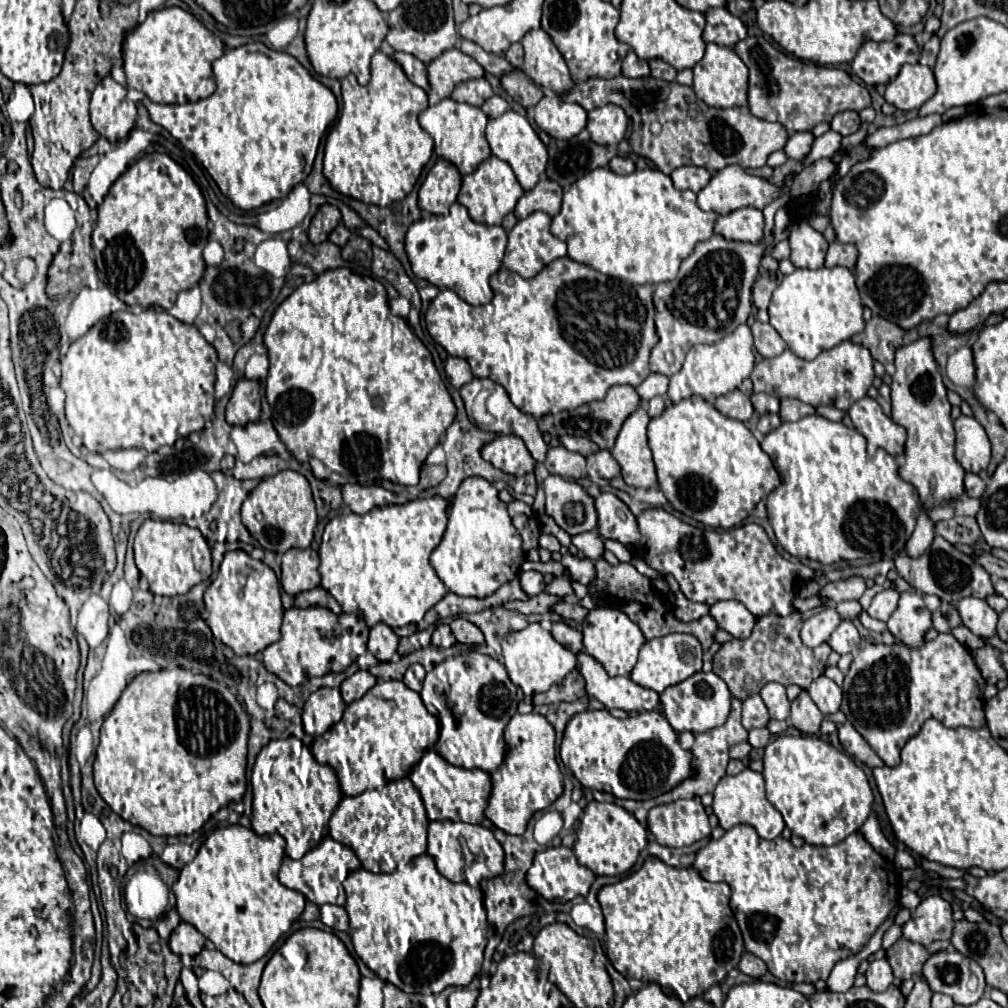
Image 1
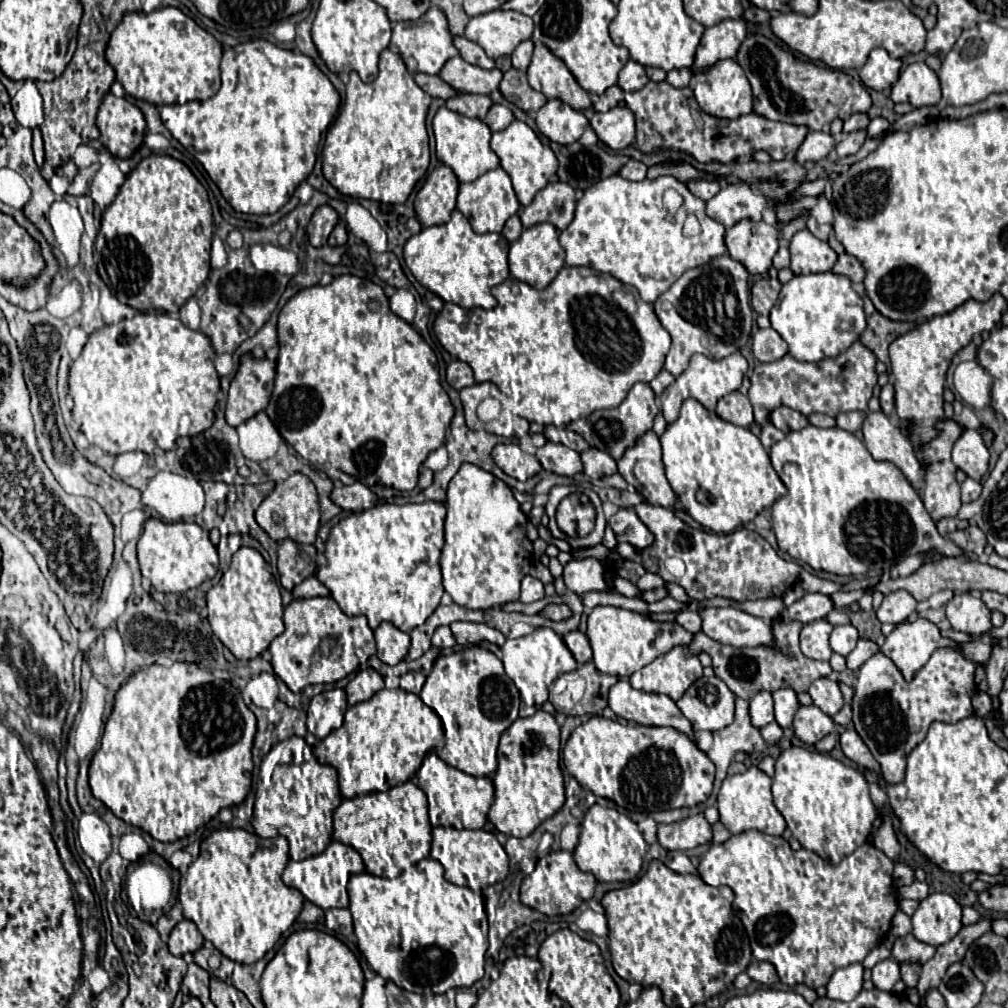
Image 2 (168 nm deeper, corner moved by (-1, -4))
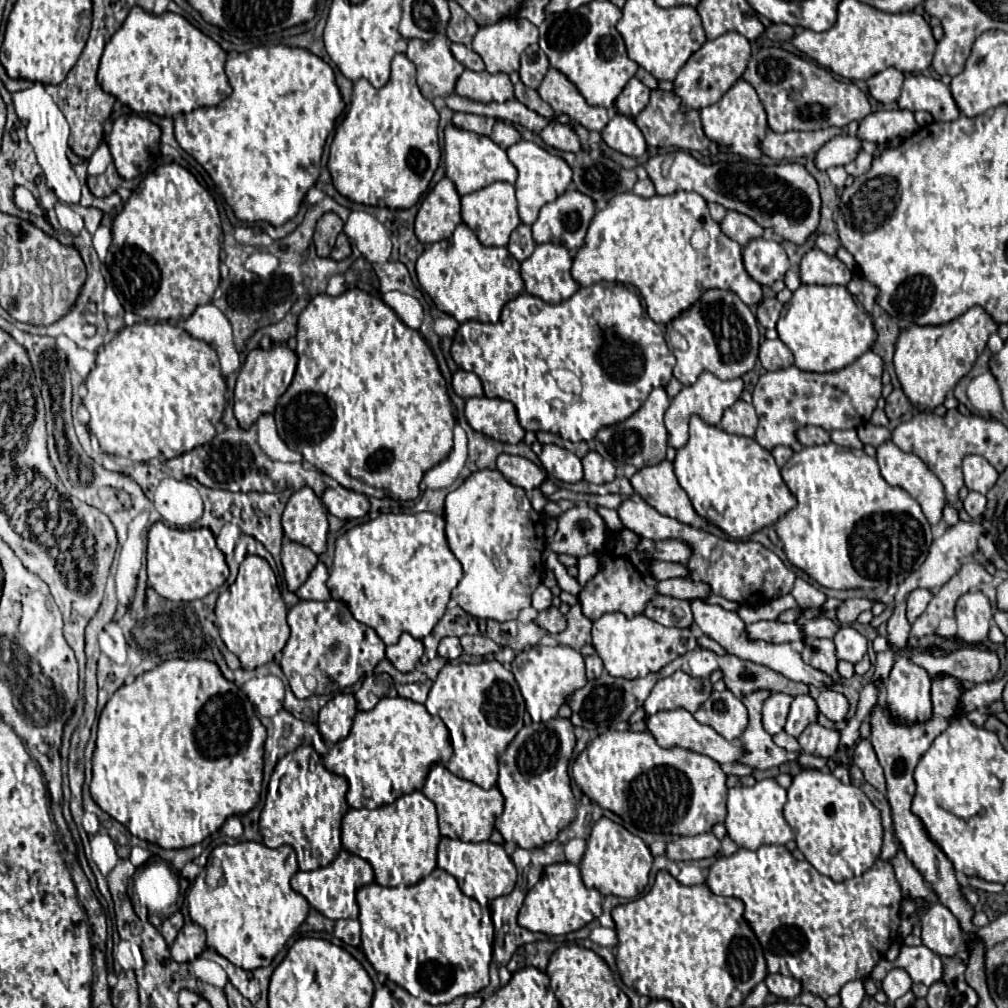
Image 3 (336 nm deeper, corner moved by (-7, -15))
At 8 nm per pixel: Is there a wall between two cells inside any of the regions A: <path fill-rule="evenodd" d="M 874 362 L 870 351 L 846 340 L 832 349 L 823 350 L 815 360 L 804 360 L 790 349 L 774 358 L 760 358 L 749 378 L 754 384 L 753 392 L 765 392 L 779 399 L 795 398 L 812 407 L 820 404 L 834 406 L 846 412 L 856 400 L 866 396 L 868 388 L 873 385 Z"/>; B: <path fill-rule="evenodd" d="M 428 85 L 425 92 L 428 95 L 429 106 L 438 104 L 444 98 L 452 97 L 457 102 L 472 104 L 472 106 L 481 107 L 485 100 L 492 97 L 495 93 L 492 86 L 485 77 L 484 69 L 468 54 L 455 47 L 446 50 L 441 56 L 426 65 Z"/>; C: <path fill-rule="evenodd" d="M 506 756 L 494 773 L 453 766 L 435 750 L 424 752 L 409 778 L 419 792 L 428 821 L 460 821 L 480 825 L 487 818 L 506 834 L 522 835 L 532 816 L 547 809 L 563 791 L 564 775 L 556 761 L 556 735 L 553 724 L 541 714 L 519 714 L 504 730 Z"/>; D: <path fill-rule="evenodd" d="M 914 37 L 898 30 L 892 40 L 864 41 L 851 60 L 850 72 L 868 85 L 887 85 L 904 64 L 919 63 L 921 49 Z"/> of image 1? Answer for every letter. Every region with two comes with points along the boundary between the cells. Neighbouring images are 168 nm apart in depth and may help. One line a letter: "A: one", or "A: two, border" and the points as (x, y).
A: one
B: two, border (484, 77), (465, 79), (453, 89), (450, 94), (451, 96)
C: two, border (491, 773), (491, 787), (484, 809), (485, 816)
D: one

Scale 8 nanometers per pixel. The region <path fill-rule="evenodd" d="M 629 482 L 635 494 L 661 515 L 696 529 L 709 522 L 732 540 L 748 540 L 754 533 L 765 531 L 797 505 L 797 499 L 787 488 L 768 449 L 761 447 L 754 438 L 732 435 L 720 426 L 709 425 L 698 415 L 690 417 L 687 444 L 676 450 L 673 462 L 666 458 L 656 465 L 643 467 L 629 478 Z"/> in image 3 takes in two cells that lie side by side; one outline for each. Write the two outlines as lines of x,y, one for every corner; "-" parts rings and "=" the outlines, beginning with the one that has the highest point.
698,415
690,417
687,444
676,450
672,463
677,482
689,496
697,515
704,522
719,527
732,540
748,540
754,533
765,531
797,505
797,499
787,488
768,449
761,447
754,438
732,435
720,426
709,425
=
667,458
656,465
646,466
629,478
635,494
654,507
661,515
681,523
702,528
704,520
695,512
685,490
677,482
674,466

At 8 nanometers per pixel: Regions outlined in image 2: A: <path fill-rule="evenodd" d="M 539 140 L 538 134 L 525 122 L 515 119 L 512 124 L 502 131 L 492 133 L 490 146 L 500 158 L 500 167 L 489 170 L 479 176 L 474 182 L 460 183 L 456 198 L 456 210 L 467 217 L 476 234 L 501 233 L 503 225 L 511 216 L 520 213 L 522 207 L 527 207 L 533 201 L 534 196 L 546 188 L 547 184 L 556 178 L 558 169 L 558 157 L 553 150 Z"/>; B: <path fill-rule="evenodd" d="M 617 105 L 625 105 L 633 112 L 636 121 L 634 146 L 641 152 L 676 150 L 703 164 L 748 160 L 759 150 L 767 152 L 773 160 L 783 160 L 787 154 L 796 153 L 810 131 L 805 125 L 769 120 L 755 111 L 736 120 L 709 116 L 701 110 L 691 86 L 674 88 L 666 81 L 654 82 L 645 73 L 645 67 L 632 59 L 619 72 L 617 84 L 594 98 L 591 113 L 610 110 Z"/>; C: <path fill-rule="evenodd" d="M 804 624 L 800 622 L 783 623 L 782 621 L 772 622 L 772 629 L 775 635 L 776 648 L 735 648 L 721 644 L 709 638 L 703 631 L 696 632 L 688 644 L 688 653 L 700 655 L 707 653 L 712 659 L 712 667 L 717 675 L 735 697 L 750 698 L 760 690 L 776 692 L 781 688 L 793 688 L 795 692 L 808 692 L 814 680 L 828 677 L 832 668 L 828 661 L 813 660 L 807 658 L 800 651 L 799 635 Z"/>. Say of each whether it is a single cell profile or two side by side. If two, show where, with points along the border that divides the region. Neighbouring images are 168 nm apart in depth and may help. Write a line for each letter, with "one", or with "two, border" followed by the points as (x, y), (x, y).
A: two, border (499, 167), (510, 178), (514, 193), (522, 206)
B: two, border (649, 78), (643, 87), (634, 91), (624, 91), (616, 85)
C: one

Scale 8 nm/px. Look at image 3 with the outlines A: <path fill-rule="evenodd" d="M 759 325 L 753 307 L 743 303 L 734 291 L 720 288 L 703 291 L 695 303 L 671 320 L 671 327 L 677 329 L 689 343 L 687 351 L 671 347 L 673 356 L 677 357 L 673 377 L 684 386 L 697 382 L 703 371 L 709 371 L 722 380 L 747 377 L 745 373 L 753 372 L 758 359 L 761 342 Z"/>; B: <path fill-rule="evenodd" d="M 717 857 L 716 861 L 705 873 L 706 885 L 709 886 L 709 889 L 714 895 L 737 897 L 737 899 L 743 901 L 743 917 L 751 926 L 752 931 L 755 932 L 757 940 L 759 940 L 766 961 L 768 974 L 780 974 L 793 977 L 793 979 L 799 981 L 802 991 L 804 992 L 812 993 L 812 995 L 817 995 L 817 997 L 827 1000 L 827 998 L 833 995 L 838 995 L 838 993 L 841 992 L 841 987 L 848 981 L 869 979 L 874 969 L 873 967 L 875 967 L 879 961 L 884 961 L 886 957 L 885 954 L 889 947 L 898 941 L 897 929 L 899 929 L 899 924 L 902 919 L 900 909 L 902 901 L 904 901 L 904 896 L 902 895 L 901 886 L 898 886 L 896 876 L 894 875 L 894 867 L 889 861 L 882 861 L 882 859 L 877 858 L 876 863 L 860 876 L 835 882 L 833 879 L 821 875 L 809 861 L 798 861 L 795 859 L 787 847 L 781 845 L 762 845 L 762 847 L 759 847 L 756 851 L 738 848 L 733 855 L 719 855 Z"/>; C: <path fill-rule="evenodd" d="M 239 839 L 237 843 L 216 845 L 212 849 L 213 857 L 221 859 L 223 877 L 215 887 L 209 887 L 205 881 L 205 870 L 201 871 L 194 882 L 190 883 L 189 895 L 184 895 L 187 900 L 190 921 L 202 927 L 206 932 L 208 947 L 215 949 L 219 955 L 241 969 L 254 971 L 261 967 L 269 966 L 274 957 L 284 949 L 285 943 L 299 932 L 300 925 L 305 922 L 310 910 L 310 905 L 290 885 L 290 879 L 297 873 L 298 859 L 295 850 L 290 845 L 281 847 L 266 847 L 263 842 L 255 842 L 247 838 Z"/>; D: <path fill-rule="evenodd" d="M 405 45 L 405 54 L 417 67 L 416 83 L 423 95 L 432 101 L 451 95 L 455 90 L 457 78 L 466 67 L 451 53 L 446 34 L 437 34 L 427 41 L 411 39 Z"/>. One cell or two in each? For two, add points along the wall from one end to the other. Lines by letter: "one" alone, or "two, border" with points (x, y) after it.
A: one
B: one
C: one
D: one

